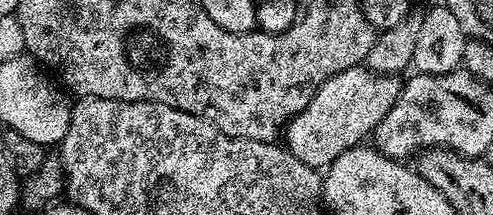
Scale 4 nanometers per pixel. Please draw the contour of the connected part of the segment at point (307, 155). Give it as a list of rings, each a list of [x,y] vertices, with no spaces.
[[[363,65],[346,68],[346,72],[338,72],[338,76],[330,76],[318,92],[314,92],[314,100],[298,116],[294,116],[286,127],[286,149],[302,164],[323,171],[342,152],[361,145],[364,138],[371,135],[382,124],[382,116],[390,112],[394,100],[398,100],[402,82],[391,74],[376,74]]]

